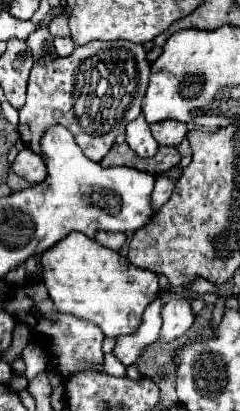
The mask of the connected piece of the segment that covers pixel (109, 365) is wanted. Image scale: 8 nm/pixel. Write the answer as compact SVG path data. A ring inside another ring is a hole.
M105 354L103 364L99 364L99 372L109 376L125 376L125 366L113 354Z

